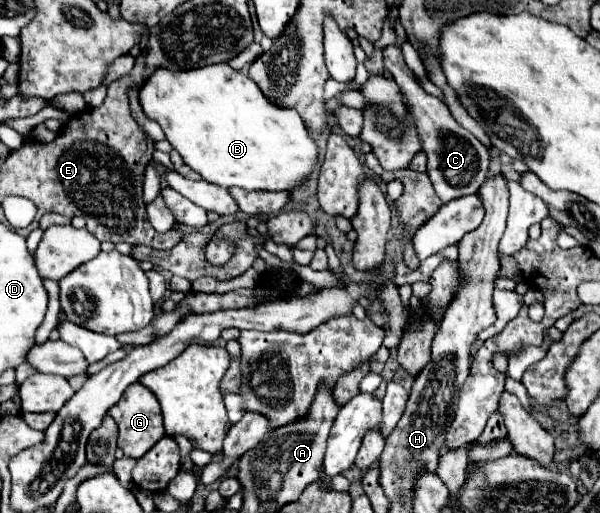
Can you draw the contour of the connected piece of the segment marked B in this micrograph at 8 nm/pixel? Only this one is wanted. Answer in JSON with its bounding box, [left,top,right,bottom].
[139,63,317,191]

